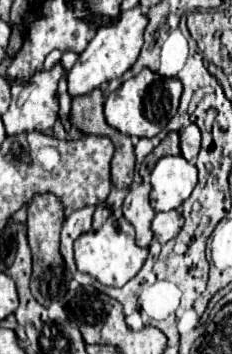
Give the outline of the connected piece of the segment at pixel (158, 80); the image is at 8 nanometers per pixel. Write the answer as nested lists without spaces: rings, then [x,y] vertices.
[[[143,70],[141,74],[123,82],[115,92],[111,92],[105,98],[105,120],[121,134],[137,136],[137,138],[143,136],[153,138],[167,126],[167,112],[169,112],[169,120],[175,116],[181,90],[183,86],[177,78],[163,78],[151,70]]]

